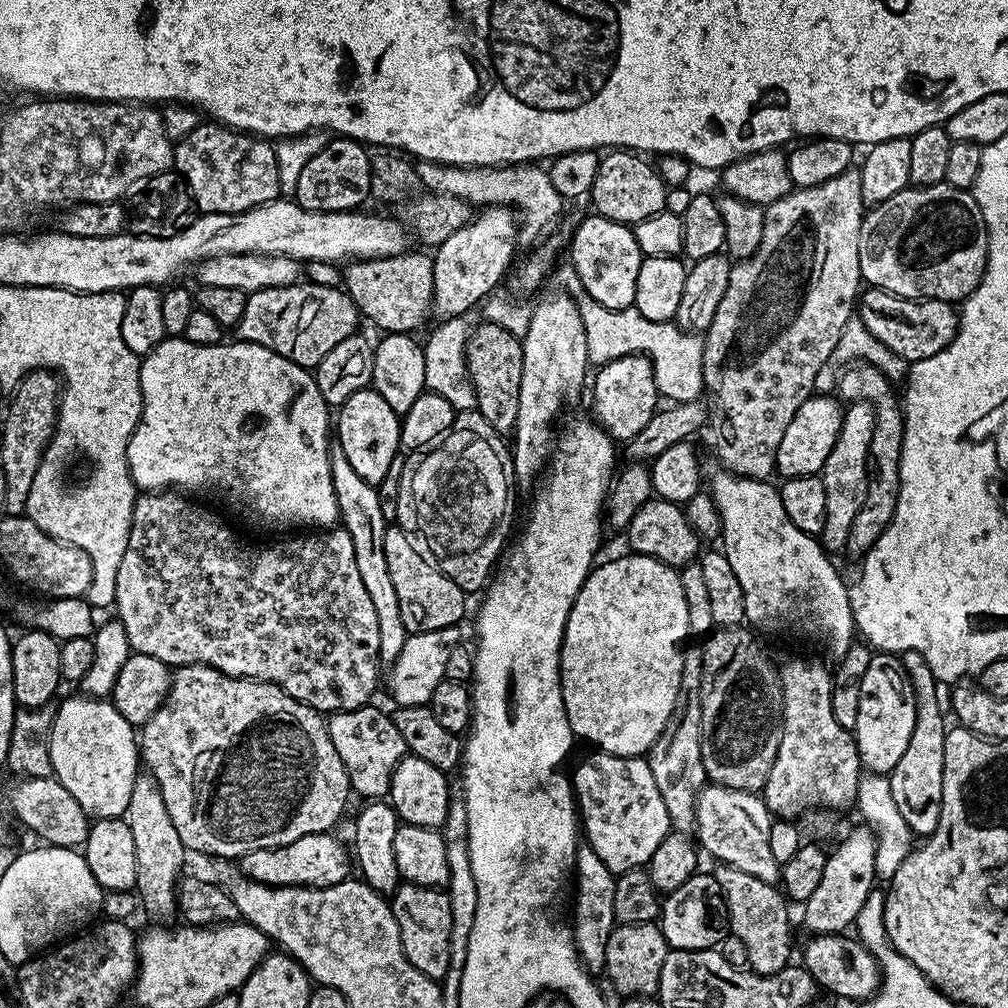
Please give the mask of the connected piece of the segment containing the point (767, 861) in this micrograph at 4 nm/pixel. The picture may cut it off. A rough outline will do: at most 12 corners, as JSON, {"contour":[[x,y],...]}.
{"contour":[[709,783],[694,834],[716,862],[779,885],[763,795]]}

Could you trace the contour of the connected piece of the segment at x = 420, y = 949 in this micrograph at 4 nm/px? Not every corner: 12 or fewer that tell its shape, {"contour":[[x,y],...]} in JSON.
{"contour":[[401,883],[390,903],[402,950],[443,981],[452,953],[447,891]]}

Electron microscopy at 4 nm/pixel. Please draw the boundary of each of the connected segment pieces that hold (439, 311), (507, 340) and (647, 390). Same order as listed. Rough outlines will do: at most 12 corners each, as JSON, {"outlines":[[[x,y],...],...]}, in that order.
{"outlines":[[[485,207],[432,256],[433,317],[471,313],[516,252],[511,207]],[[480,322],[466,342],[475,411],[511,433],[522,340]],[[646,356],[599,365],[595,419],[630,441],[658,411]]]}

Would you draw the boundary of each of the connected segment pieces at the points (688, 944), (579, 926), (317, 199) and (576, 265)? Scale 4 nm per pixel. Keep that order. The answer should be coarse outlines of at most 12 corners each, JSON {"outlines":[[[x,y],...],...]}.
{"outlines":[[[694,875],[662,900],[669,949],[702,950],[730,935],[715,875]],[[589,846],[576,849],[580,963],[604,972],[616,876]],[[329,139],[302,169],[295,203],[350,212],[372,196],[370,152]],[[589,214],[570,239],[583,291],[610,310],[635,305],[635,231]]]}

